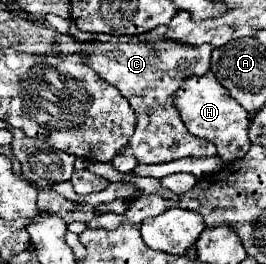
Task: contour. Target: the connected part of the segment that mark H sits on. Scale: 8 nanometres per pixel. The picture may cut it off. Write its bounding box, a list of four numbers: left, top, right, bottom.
[174,72,250,162]

